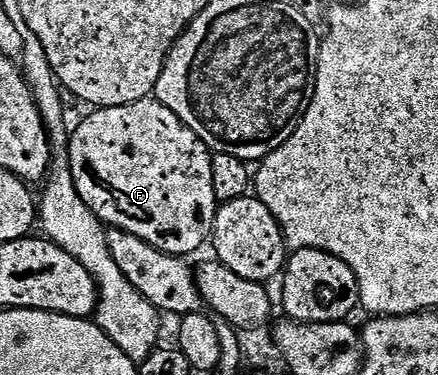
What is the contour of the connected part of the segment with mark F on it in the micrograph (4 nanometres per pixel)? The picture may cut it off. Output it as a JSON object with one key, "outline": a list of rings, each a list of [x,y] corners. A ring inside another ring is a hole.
{"outline":[[[146,98],[139,102],[131,102],[114,108],[98,108],[90,113],[90,116],[81,125],[78,128],[74,127],[71,132],[69,165],[79,198],[83,198],[86,206],[93,209],[93,213],[100,218],[102,224],[113,228],[122,228],[124,232],[135,234],[151,246],[172,256],[189,258],[192,257],[192,252],[199,251],[204,244],[206,247],[207,241],[213,234],[213,223],[219,207],[219,201],[215,198],[215,182],[211,178],[213,153],[209,151],[208,146],[178,116],[171,114],[171,110],[167,110],[167,106],[163,106],[155,98]]]}

